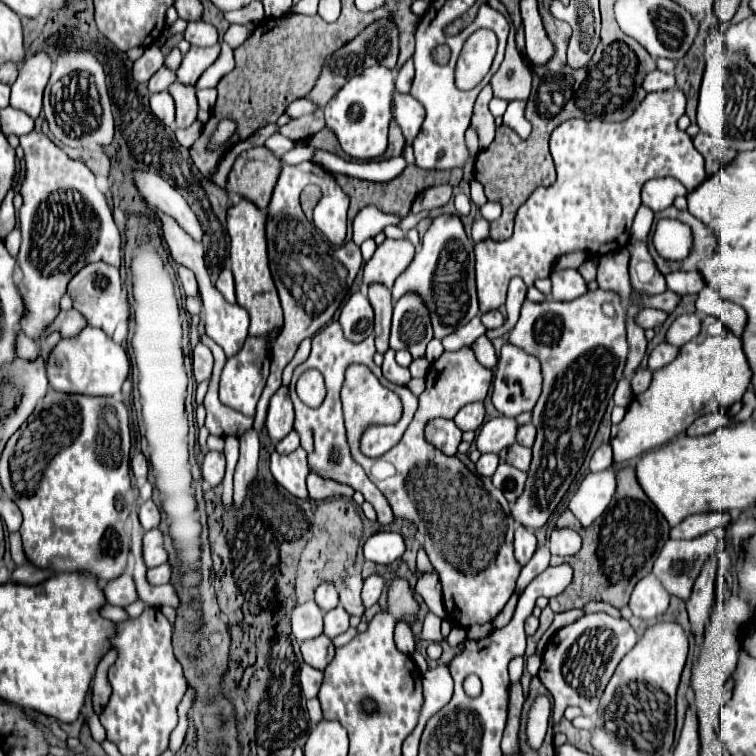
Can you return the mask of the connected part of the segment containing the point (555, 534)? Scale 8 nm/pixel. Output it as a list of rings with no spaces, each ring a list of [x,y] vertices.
[[[554,528],[548,538],[548,546],[554,556],[574,556],[580,550],[580,544],[582,540],[570,528]]]

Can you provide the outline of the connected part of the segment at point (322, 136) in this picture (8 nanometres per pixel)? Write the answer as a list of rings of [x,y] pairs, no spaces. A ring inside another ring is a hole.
[[[326,128],[320,130],[318,134],[314,134],[314,136],[308,140],[308,144],[310,144],[312,148],[322,148],[322,150],[334,152],[334,154],[338,154],[338,156],[344,156],[338,138],[334,136],[334,132],[330,132],[330,130],[326,130]]]

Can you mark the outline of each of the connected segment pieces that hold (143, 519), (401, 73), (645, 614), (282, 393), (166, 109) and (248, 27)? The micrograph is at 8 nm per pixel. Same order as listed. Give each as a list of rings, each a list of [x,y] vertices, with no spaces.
[[[148,500],[148,502],[144,502],[140,506],[138,518],[140,518],[140,524],[142,524],[144,530],[158,528],[158,524],[160,524],[160,510],[158,510],[158,506],[152,500]]]
[[[408,58],[400,70],[398,70],[398,76],[396,76],[396,88],[400,92],[410,92],[410,84],[414,80],[414,64],[412,64],[412,58]]]
[[[648,574],[646,578],[638,580],[634,594],[630,598],[630,610],[636,618],[652,620],[666,612],[668,600],[670,600],[670,594],[664,590],[662,582],[658,582],[654,574]]]
[[[280,386],[278,392],[270,398],[266,414],[266,430],[270,434],[270,440],[274,444],[280,442],[288,432],[292,432],[292,424],[294,424],[294,410],[288,396],[288,388]]]
[[[158,92],[150,96],[150,108],[154,116],[166,126],[174,126],[174,100],[168,92]]]
[[[232,24],[232,26],[226,30],[226,34],[224,34],[222,40],[234,50],[234,48],[238,48],[238,46],[252,34],[252,30],[254,30],[252,24],[244,24],[244,26],[240,26],[240,24]]]

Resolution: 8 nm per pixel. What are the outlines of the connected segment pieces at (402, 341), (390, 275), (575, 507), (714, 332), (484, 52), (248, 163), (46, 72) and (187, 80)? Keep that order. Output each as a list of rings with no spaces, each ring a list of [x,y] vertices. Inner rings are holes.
[[[406,294],[402,296],[396,306],[394,306],[394,318],[392,318],[392,334],[390,334],[390,348],[394,350],[408,350],[414,358],[424,356],[426,344],[432,340],[432,324],[428,310],[424,302],[416,294]]]
[[[386,238],[374,252],[374,256],[362,266],[362,288],[370,284],[384,284],[392,288],[394,280],[406,270],[414,258],[414,244],[404,240]]]
[[[608,468],[596,476],[582,480],[578,492],[572,496],[568,510],[580,520],[582,526],[590,526],[608,508],[616,488],[616,470]]]
[[[702,316],[700,334],[680,348],[674,362],[654,372],[650,388],[644,394],[638,394],[628,406],[624,420],[612,426],[610,444],[614,450],[614,462],[632,460],[646,450],[664,446],[674,436],[684,434],[710,400],[718,400],[720,404],[728,402],[728,408],[734,402],[740,402],[750,378],[752,370],[742,350],[742,340],[718,318]]]
[[[492,30],[474,32],[458,58],[456,64],[456,86],[460,90],[474,88],[490,70],[492,58],[496,54],[496,34]]]
[[[254,146],[234,160],[234,166],[226,180],[226,190],[254,202],[254,206],[258,206],[260,210],[266,210],[274,184],[278,180],[278,172],[278,156],[264,146]]]
[[[36,52],[28,56],[26,64],[22,66],[16,82],[12,84],[12,98],[10,106],[20,108],[22,112],[38,118],[42,110],[42,94],[48,84],[52,72],[52,60],[48,54]]]
[[[192,46],[188,54],[184,54],[182,64],[176,70],[176,80],[180,84],[196,84],[196,80],[202,76],[202,72],[216,62],[220,54],[220,46],[208,46],[208,48],[196,48]]]

